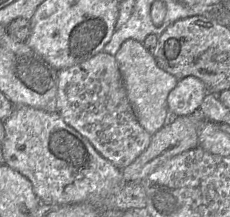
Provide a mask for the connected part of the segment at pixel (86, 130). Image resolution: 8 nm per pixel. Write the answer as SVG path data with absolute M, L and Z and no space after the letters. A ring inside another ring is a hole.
M104 51L57 72L56 103L57 113L64 122L85 137L102 157L120 170L130 165L150 144L152 135L139 124L133 113L116 58Z

